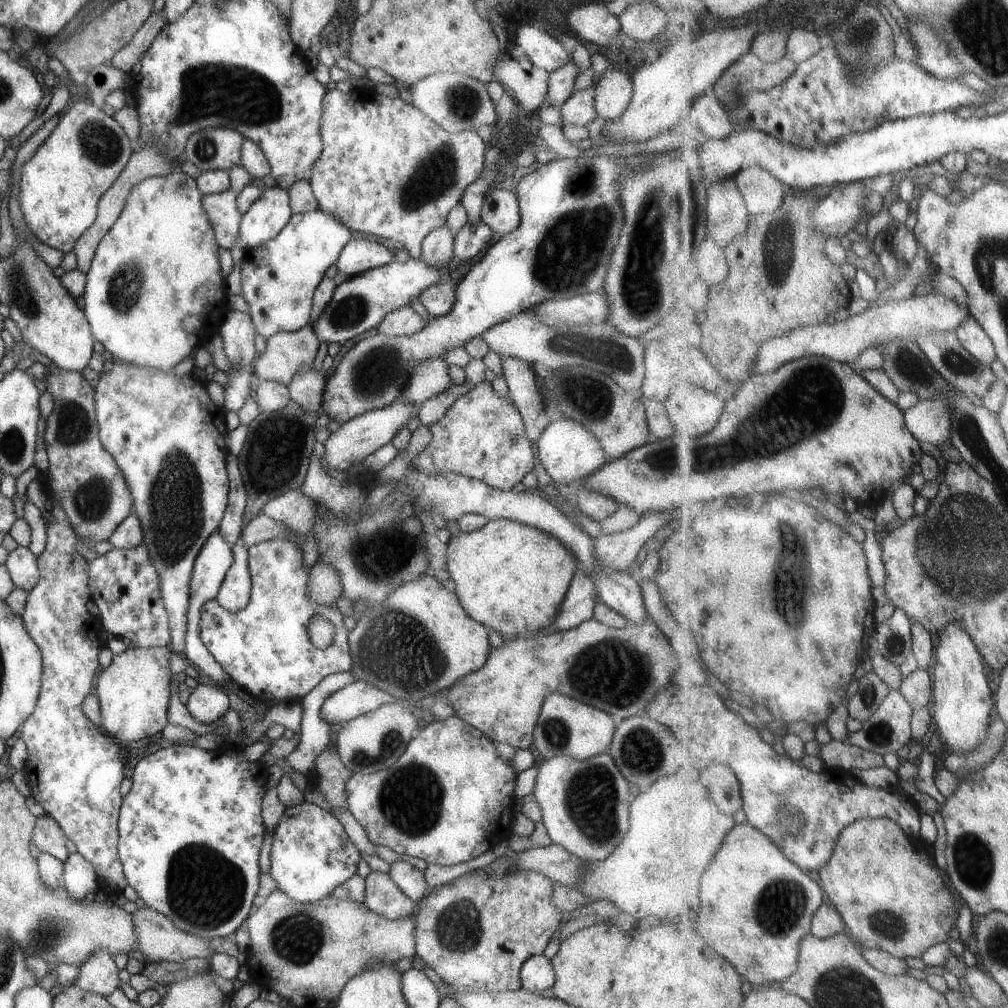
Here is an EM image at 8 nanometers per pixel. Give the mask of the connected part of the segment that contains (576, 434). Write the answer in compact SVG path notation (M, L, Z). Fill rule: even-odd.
M564 416L557 421L548 422L533 446L537 447L537 460L555 485L565 484L574 487L606 462L599 441L582 424Z

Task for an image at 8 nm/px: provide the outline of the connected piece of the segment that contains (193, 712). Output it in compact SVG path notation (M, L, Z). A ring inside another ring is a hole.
M197 684L184 705L189 714L199 724L206 727L217 718L222 718L227 712L229 709L227 700L228 695L219 686Z

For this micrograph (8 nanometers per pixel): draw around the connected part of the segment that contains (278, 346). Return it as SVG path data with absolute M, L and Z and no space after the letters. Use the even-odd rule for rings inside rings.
M311 324L296 331L281 331L266 340L266 350L255 356L253 362L255 382L277 381L287 385L294 372L301 367L309 367L319 341Z

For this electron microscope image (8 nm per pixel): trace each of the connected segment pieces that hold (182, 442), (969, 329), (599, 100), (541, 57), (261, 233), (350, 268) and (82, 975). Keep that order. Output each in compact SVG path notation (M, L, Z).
M115 365L109 372L99 372L100 377L94 388L94 413L98 424L98 439L103 448L115 459L119 470L124 476L132 500L132 512L138 516L141 532L143 533L142 542L147 549L151 562L155 565L157 574L160 575L160 595L167 611L168 629L170 641L168 648L174 654L184 652L184 636L186 633L186 608L188 605L188 586L192 571L192 564L203 546L205 539L217 530L219 521L223 516L226 507L228 493L228 476L226 471L226 456L229 454L226 443L226 429L224 419L224 409L217 406L207 394L206 383L202 383L191 374L172 374L170 372L158 371L149 367L139 367Z
M971 314L957 327L961 344L981 362L993 364L998 358L995 343L980 322Z
M609 69L595 82L594 109L606 122L618 117L632 95L632 79L623 70Z
M519 26L513 38L515 44L522 48L529 62L548 73L571 62L569 53L546 30L539 30L534 26Z
M265 187L241 215L238 226L245 252L275 238L291 216L288 192L279 187Z
M349 239L334 262L337 272L349 278L394 260L389 249L375 240Z
M97 951L84 960L72 984L78 989L107 998L118 987L117 966L105 951Z

